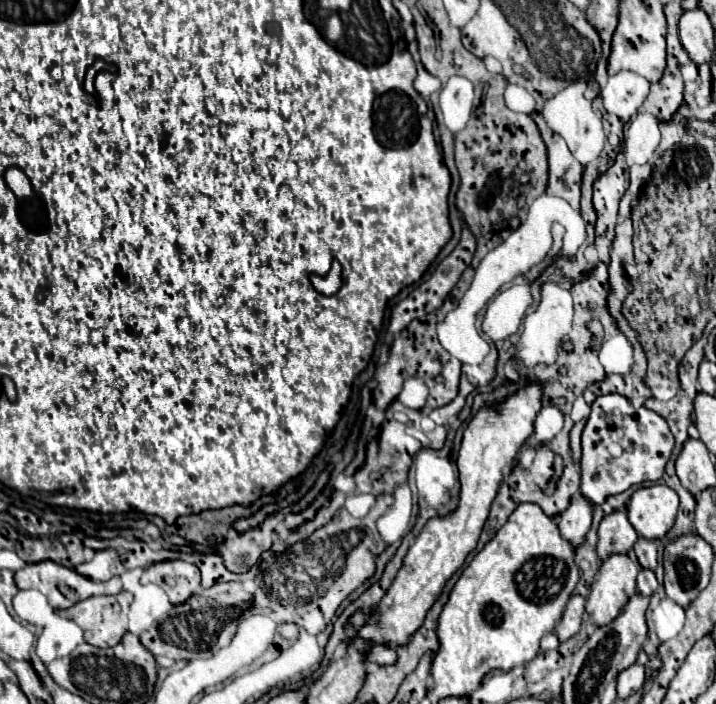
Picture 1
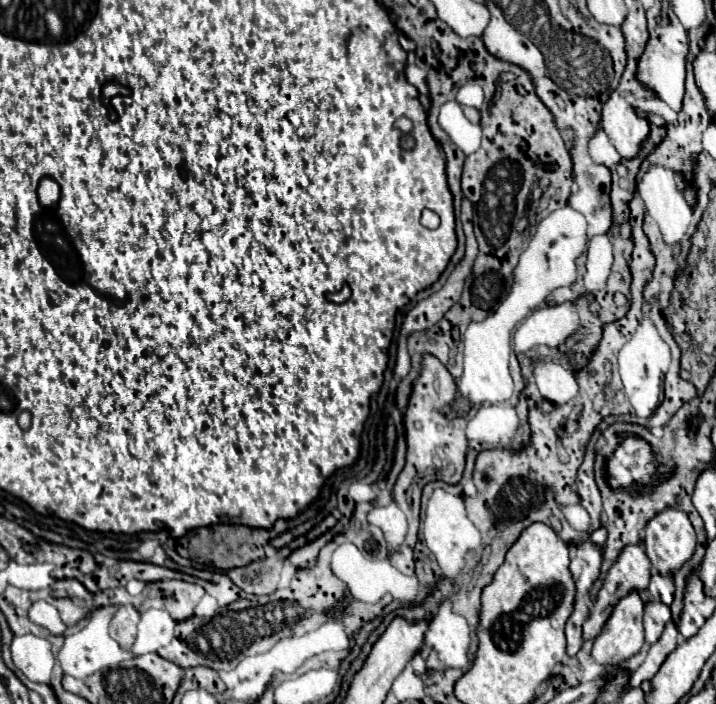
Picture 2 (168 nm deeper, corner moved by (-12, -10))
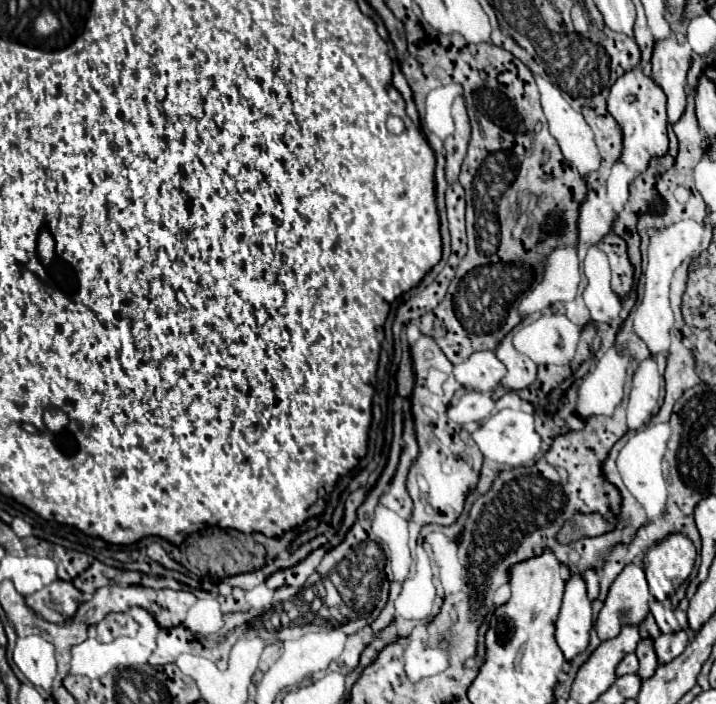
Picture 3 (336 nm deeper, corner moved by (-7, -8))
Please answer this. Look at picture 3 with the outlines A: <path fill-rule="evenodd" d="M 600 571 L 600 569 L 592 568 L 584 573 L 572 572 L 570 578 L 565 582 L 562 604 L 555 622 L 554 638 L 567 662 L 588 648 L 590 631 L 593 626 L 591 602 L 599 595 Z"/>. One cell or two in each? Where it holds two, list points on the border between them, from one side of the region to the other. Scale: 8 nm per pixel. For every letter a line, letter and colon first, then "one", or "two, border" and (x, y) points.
A: two, border (582, 573), (581, 575), (586, 584), (586, 594), (591, 601)

